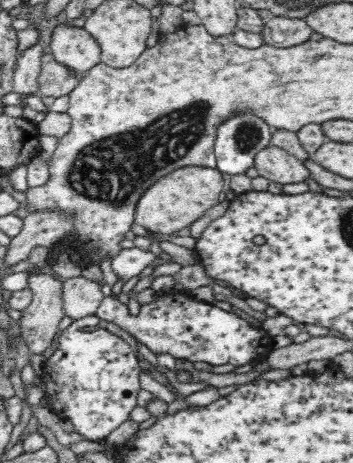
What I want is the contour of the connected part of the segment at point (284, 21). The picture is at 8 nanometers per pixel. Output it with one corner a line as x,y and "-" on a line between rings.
271,16
261,30
263,42
276,48
289,48
310,39
312,29
304,19

